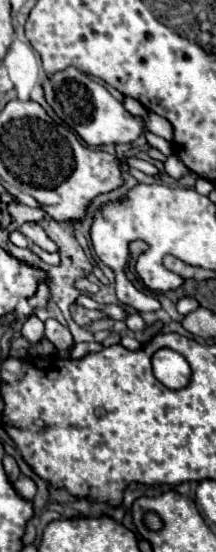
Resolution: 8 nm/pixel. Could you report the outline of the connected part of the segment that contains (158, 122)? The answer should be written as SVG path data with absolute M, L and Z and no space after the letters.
M150 112L146 118L144 118L144 130L146 132L152 132L160 138L166 138L168 142L172 142L172 126L168 120L164 120L162 116Z

